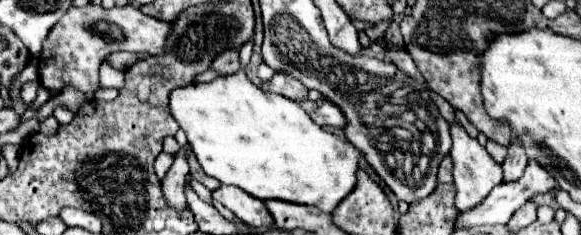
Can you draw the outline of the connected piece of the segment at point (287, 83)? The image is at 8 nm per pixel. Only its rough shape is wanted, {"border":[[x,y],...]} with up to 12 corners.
{"border":[[274,74],[266,92],[286,96],[296,102],[308,100],[308,90],[298,80]]}

